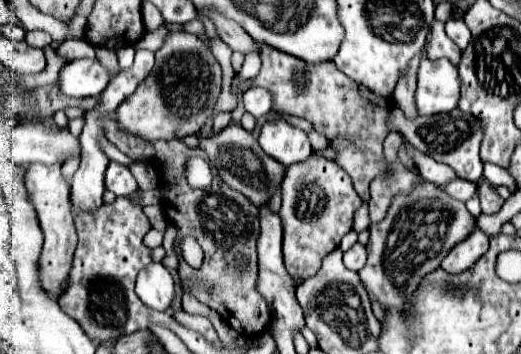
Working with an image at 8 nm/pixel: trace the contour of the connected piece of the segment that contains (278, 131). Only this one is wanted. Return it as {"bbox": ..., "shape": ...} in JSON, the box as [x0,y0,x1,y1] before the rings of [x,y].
{"bbox":[258,119,312,167],"shape":[[[284,119],[264,123],[258,141],[264,153],[274,157],[284,167],[304,161],[312,153],[308,135],[304,135],[302,129],[290,125]]]}

